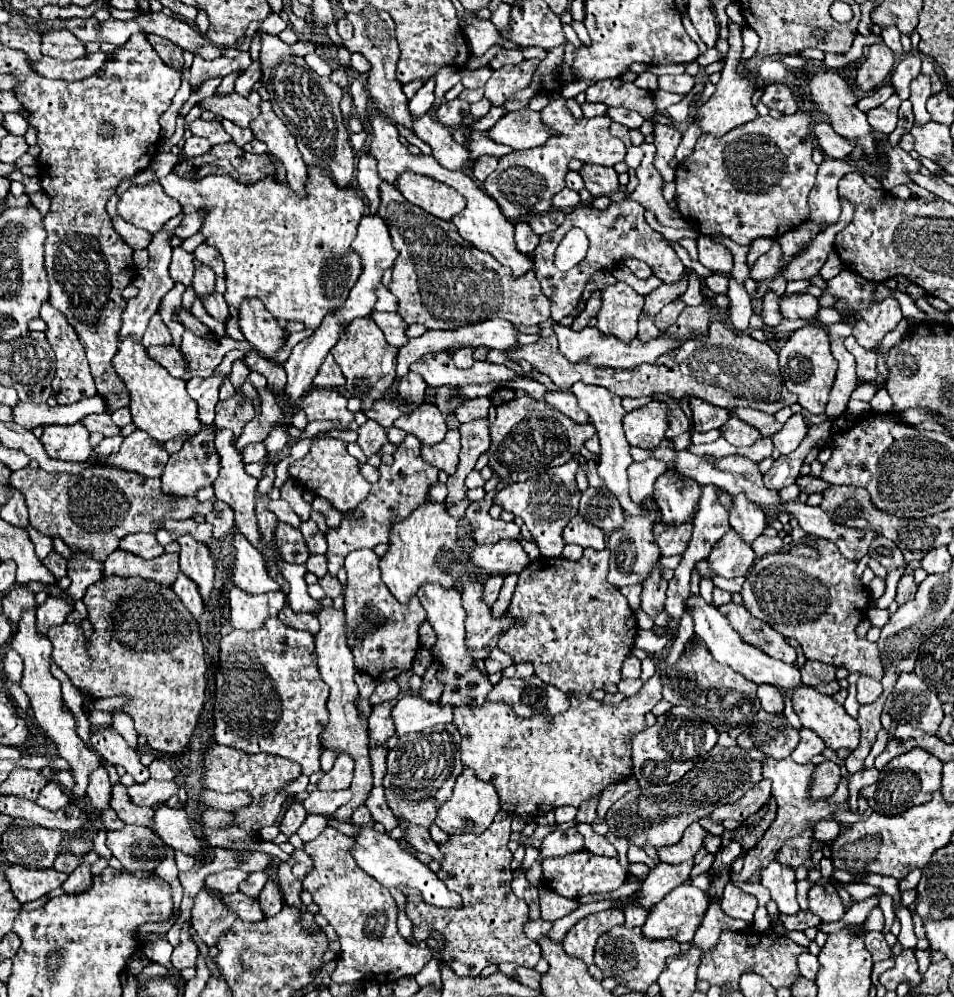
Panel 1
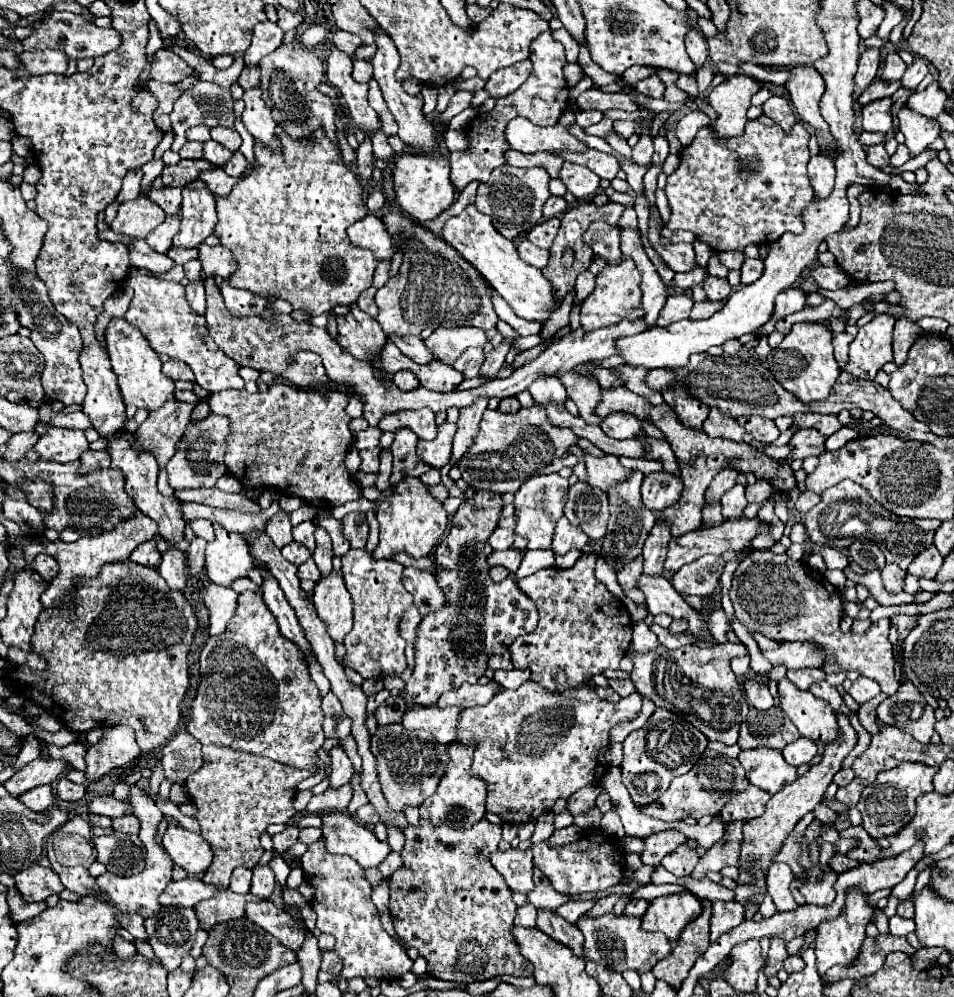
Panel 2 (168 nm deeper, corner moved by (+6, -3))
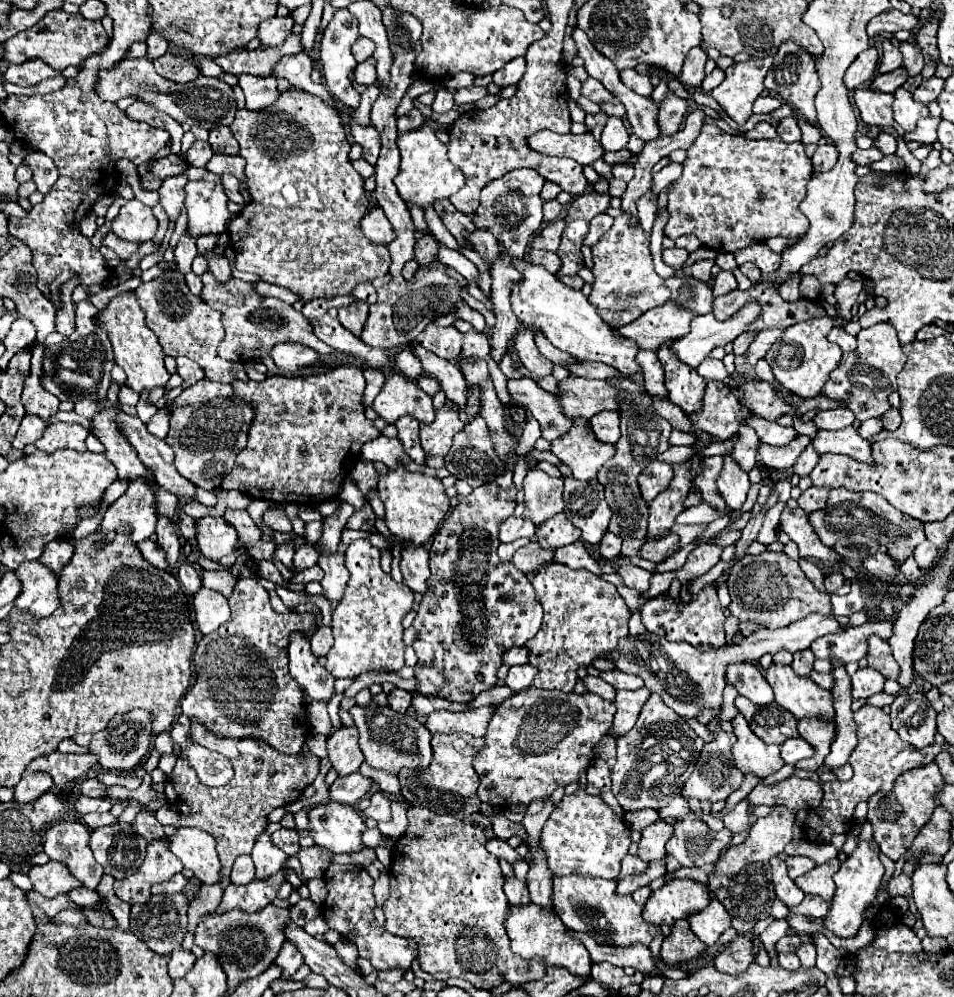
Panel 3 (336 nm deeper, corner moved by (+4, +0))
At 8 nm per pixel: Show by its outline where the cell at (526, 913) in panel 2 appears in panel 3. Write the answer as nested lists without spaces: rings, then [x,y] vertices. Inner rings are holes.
[[[509,877],[505,881],[505,895],[507,895],[509,903],[513,903],[515,907],[525,907],[527,903],[531,903],[525,883],[521,883],[517,877]]]

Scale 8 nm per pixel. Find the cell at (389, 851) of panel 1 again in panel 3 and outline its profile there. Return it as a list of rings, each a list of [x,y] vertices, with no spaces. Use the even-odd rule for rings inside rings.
[[[323,803],[309,809],[309,833],[319,847],[331,853],[361,851],[361,835],[367,825],[359,811],[343,803]]]

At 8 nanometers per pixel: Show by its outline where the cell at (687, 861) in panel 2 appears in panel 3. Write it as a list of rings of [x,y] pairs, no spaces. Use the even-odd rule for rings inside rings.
[[[693,811],[681,817],[675,825],[673,837],[667,841],[667,853],[673,855],[683,867],[701,867],[715,863],[719,851],[731,841],[731,831],[713,831]]]

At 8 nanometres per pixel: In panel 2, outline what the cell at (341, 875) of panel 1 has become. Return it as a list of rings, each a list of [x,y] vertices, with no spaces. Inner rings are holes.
[[[317,840],[309,844],[309,850],[301,856],[301,866],[305,880],[315,888],[311,906],[317,912],[317,928],[337,938],[335,952],[343,960],[341,976],[345,980],[355,976],[393,980],[411,970],[413,960],[407,956],[405,948],[383,930],[377,908],[371,902],[371,884],[367,882],[363,868],[353,858],[333,856],[325,850],[325,842]]]

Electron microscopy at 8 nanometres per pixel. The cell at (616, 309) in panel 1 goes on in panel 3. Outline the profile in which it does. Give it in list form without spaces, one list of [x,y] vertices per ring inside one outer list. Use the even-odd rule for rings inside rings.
[[[623,213],[615,219],[611,231],[593,245],[593,291],[589,295],[589,303],[593,303],[601,315],[601,319],[611,327],[621,327],[645,311],[659,307],[669,301],[669,291],[663,287],[663,279],[653,269],[653,259],[649,251],[649,233],[643,233],[641,227],[629,227],[629,215]]]

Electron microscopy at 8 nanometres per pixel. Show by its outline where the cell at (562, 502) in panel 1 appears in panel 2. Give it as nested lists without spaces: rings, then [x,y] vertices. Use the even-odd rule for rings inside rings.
[[[559,474],[533,476],[519,488],[519,492],[515,494],[517,534],[529,540],[527,548],[531,548],[531,550],[535,550],[535,548],[551,548],[553,528],[555,528],[555,522],[563,516],[567,490],[569,490],[569,482],[565,478],[561,478]]]

